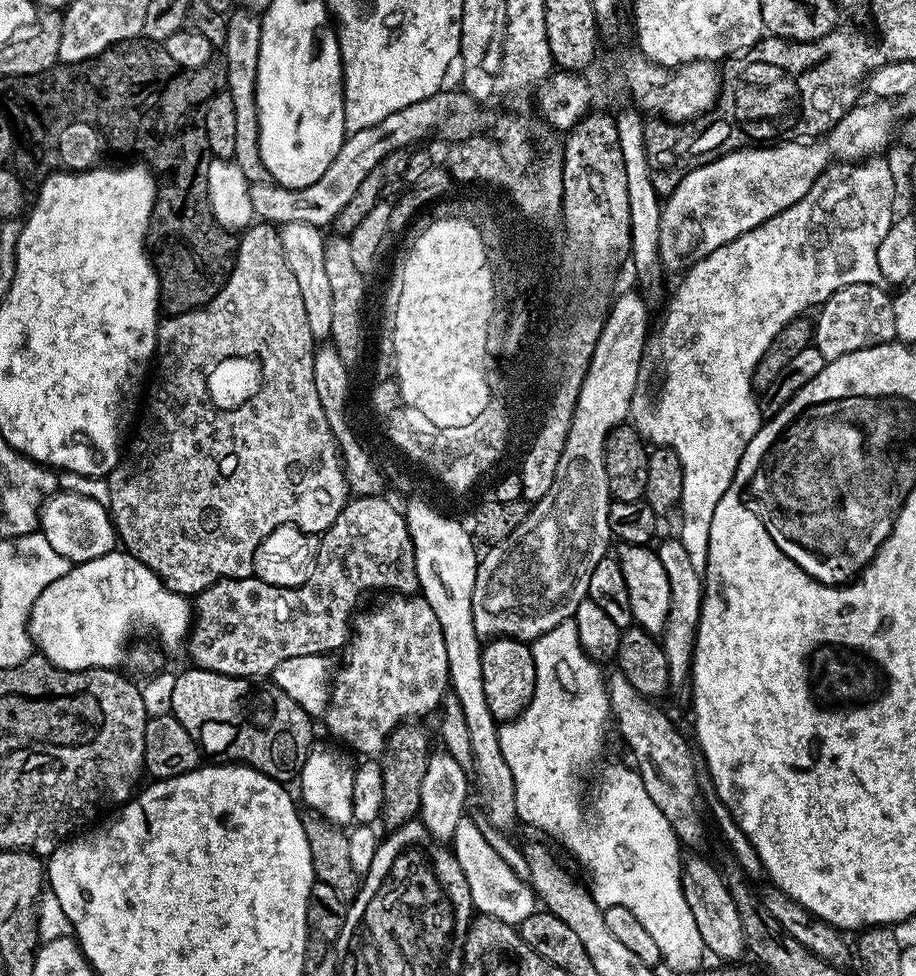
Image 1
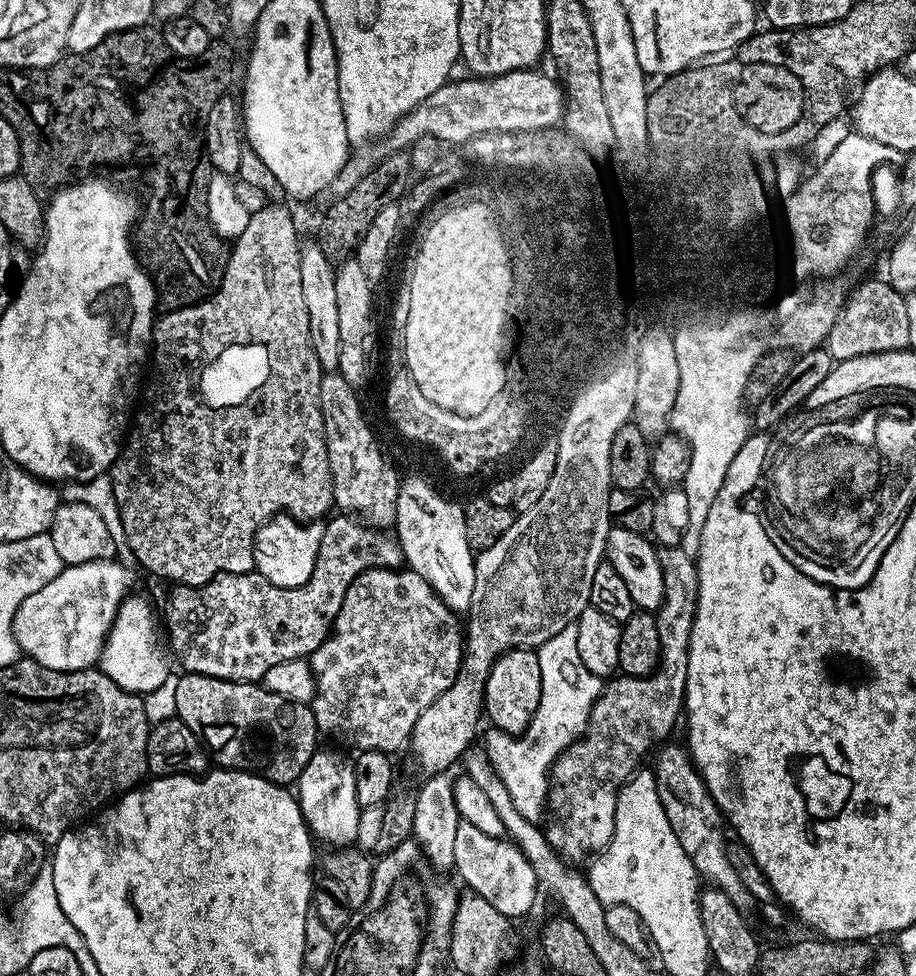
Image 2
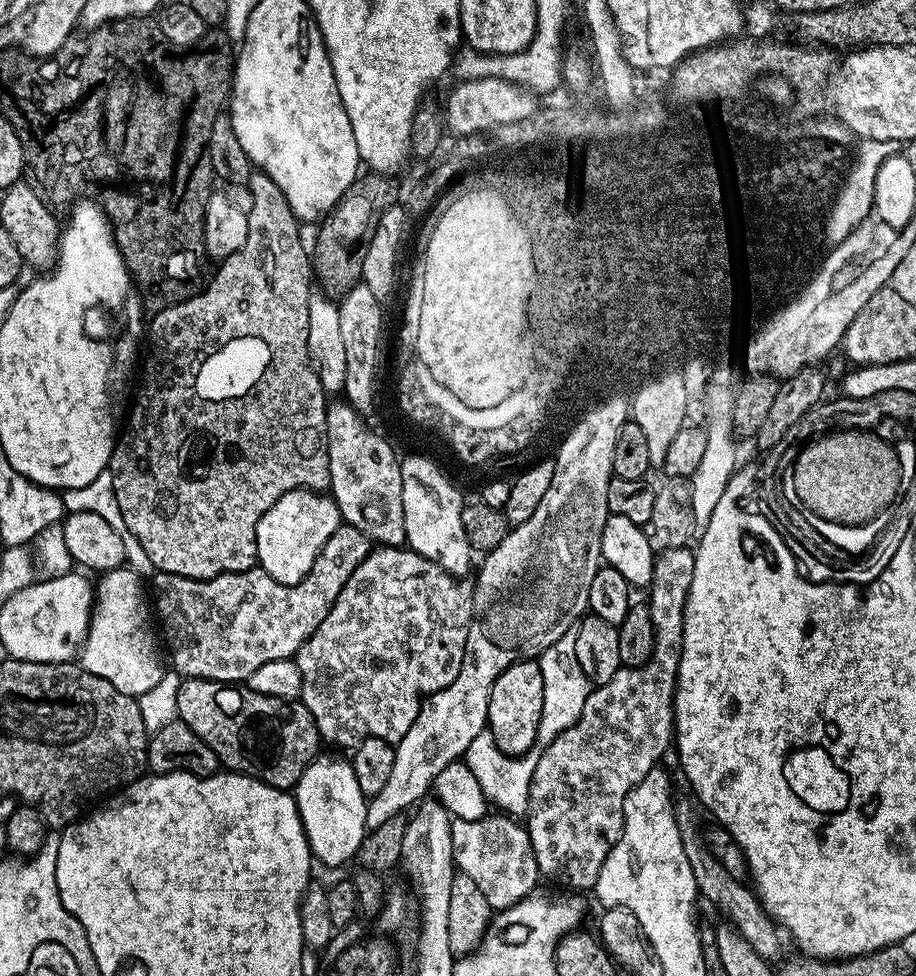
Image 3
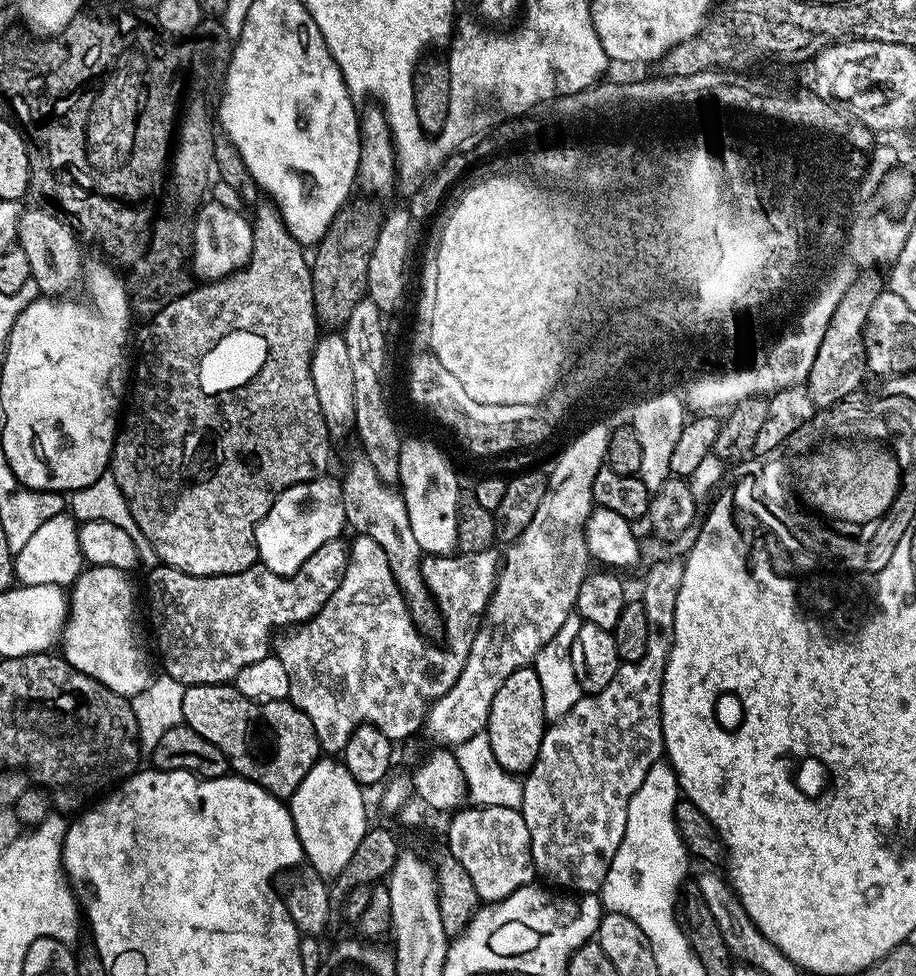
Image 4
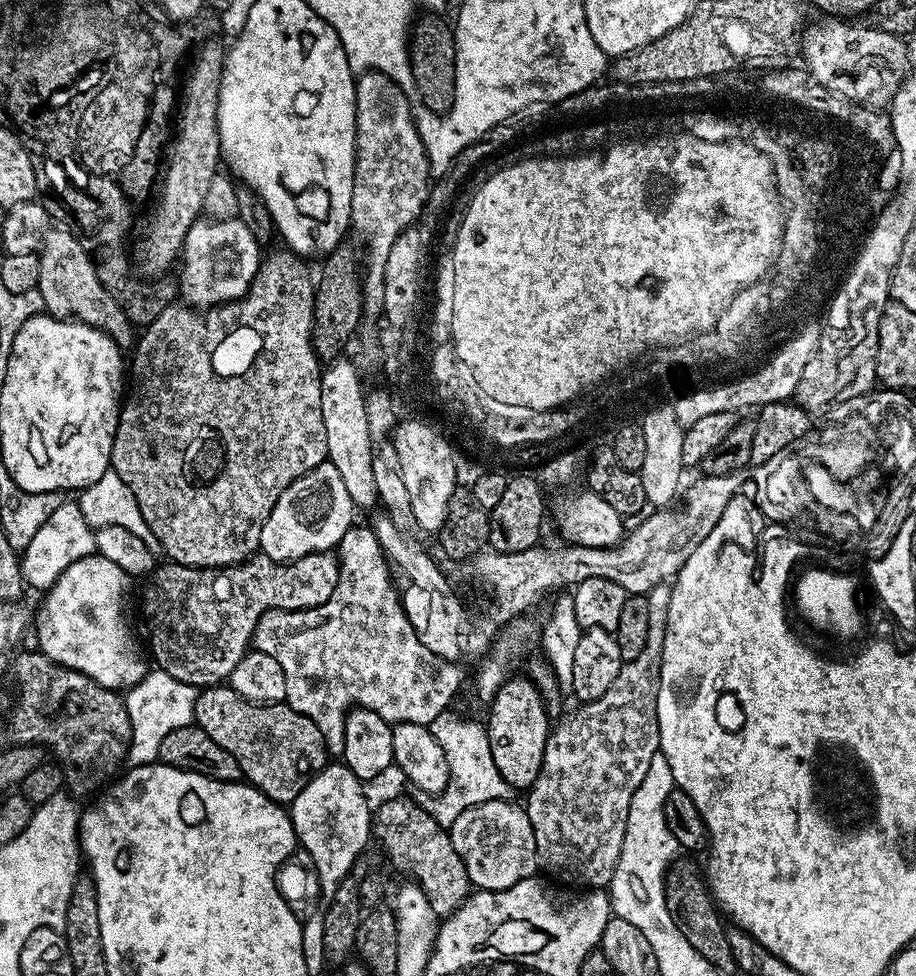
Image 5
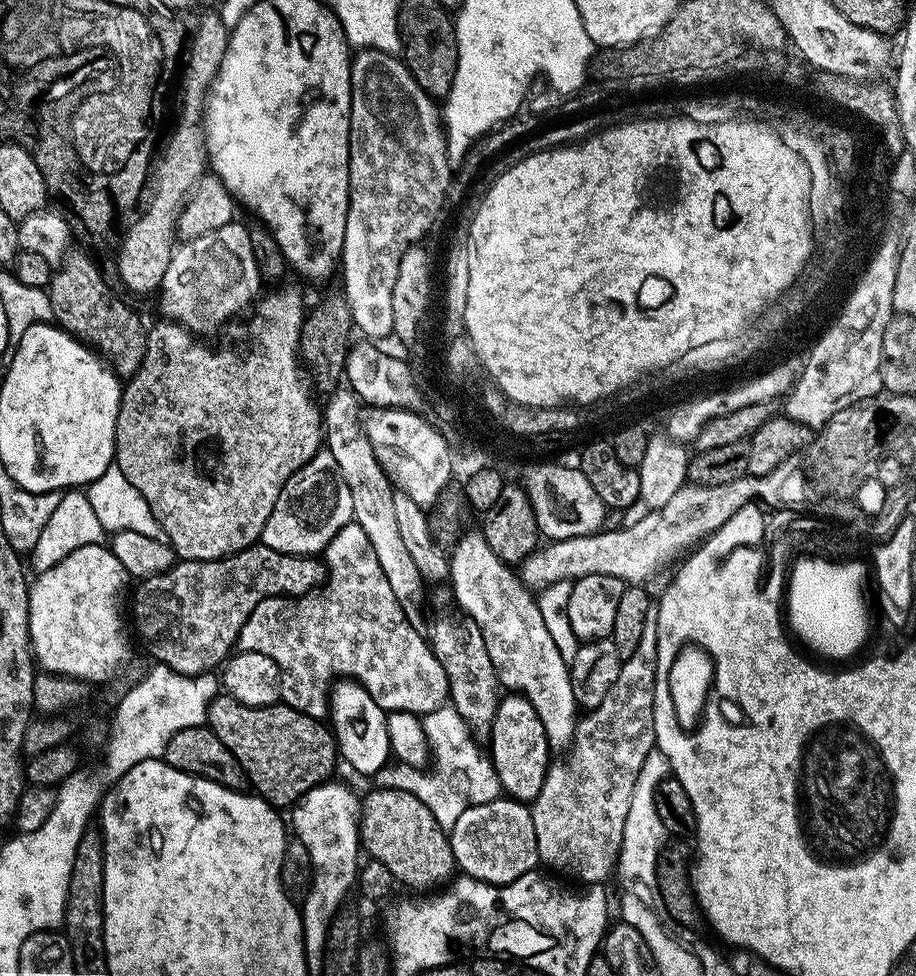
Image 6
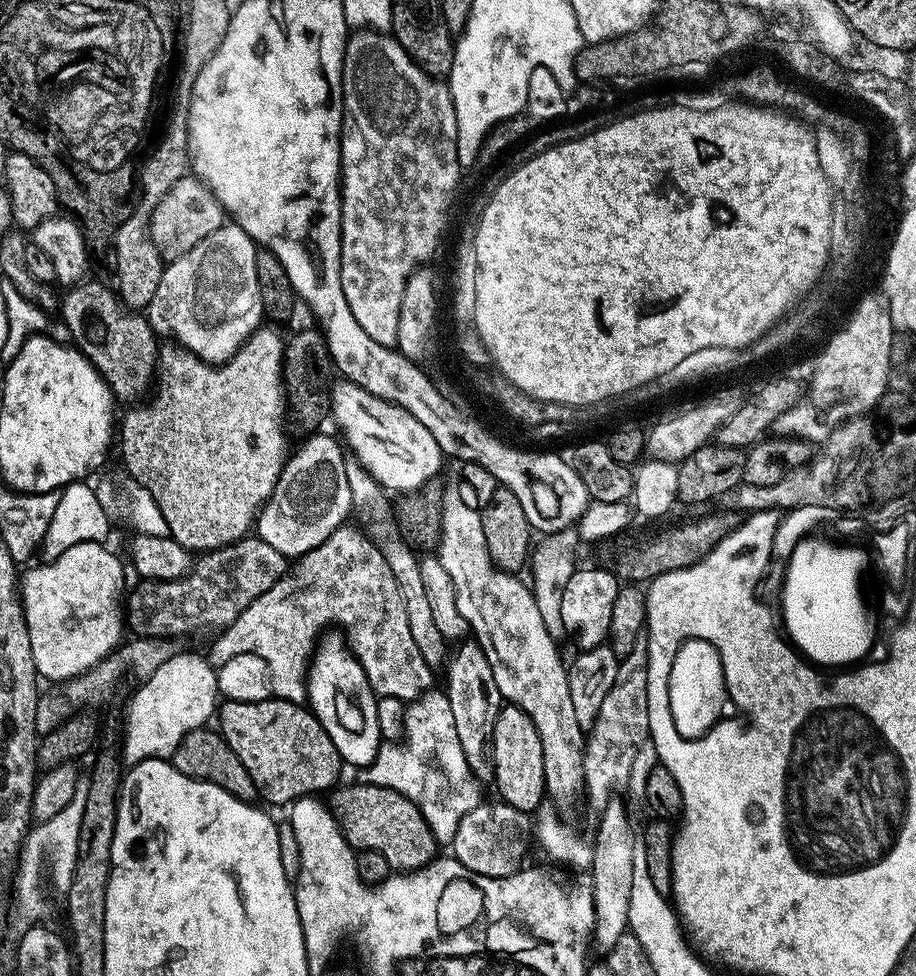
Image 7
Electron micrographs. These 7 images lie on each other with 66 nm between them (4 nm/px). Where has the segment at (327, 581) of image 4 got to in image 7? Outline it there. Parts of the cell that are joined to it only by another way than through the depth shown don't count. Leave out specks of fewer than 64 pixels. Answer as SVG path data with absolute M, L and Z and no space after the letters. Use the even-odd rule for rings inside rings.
M249 534L249 535L245 536L244 539L242 539L242 540L235 540L235 542L232 544L227 544L226 546L222 546L221 548L215 548L213 550L213 552L205 552L197 560L200 560L200 561L198 561L197 564L195 561L195 563L193 563L191 565L191 567L189 567L188 571L185 572L184 575L179 576L177 580L146 580L146 579L141 579L139 581L140 585L138 585L137 588L134 589L133 592L129 594L129 596L127 593L127 596L126 596L126 624L127 624L127 627L129 629L133 628L133 630L136 631L133 633L135 633L135 635L137 637L140 637L140 638L157 638L156 636L180 636L183 634L183 632L200 632L203 630L203 628L216 628L215 630L226 629L232 625L232 623L234 622L234 618L238 618L238 614L242 614L242 610L246 610L246 606L250 606L250 602L254 602L256 599L258 599L259 596L261 596L262 594L266 594L266 590L270 590L270 586L274 586L275 584L277 584L277 582L279 582L279 580L282 577L284 577L284 575L286 575L286 573L289 571L289 568L290 568L289 557L282 555L282 553L279 553L277 550L274 550L273 546L270 546L269 543L260 540L259 536L257 536L256 534Z

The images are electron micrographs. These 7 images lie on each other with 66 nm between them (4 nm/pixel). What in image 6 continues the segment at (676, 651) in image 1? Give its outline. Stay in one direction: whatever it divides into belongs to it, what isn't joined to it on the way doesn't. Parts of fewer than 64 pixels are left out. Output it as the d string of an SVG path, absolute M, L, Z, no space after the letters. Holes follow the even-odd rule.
M655 611L646 614L646 626L642 630L642 639L639 640L638 646L634 650L634 654L630 654L630 658L622 661L618 670L618 678L614 678L614 686L610 686L606 698L602 698L602 702L598 702L598 706L594 709L585 711L583 715L576 721L576 729L574 730L574 738L572 739L572 747L567 749L568 764L549 763L548 773L546 774L546 782L542 782L542 790L538 794L538 798L531 801L530 807L532 817L534 818L534 838L538 846L538 854L540 855L539 863L549 864L553 868L553 873L559 874L561 877L569 876L572 880L581 880L581 885L604 884L607 876L613 873L614 865L618 860L620 843L622 842L622 834L626 826L626 814L630 810L630 798L634 794L634 786L638 782L638 770L642 770L642 762L646 762L648 755L656 748L656 735L654 734L654 682L656 681L656 667L658 666L658 622L656 621Z

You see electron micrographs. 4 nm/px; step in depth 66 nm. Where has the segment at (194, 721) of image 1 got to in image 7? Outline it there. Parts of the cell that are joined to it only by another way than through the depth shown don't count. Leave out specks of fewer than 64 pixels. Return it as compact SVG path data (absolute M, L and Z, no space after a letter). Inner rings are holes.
M269 698L262 702L238 702L237 700L224 700L218 708L220 725L218 731L224 741L238 754L242 766L246 766L250 778L254 778L254 786L262 801L269 800L272 804L291 805L293 800L302 796L324 794L337 787L342 769L342 761L334 742L330 742L330 734L316 721L316 717L304 704L295 704L289 700Z

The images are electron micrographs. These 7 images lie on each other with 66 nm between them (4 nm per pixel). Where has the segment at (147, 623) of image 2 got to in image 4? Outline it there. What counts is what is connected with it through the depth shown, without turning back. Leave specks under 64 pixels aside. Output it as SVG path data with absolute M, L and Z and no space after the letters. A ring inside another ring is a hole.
M114 566L85 567L75 581L70 585L70 599L68 601L68 619L64 621L62 633L62 655L82 674L102 682L114 694L134 697L140 691L146 690L154 679L154 671L148 665L148 648L140 641L136 633L136 596L132 593L133 577L127 572Z

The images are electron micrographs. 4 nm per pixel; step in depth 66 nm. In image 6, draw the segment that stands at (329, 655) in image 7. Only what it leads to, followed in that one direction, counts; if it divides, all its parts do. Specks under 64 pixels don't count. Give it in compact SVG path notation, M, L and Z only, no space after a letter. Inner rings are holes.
M340 678L331 685L328 698L331 731L338 749L338 756L360 776L375 777L389 763L392 747L386 730L388 717L384 709L370 698L361 684L351 678Z

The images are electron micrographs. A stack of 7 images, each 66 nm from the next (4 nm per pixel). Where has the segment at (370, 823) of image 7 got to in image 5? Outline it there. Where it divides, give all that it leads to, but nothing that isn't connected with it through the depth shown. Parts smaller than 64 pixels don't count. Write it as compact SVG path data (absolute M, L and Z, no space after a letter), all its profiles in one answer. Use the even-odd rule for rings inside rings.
M396 796L393 800L388 800L379 809L375 809L372 818L372 836L380 845L379 851L386 857L387 863L392 863L400 872L405 872L405 877L411 878L417 886L426 894L430 902L430 910L434 910L437 918L447 918L459 910L462 902L470 894L470 881L466 874L466 866L454 850L449 829L442 827L432 813L424 809L423 803L415 804L412 800L403 800L402 797Z

